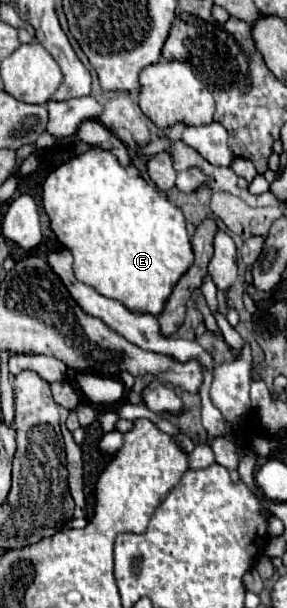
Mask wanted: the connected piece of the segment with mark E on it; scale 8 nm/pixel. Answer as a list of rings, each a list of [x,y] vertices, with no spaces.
[[[91,146],[87,152],[73,156],[45,178],[43,208],[57,240],[75,258],[75,278],[97,288],[103,296],[123,302],[133,312],[159,314],[173,290],[173,284],[177,284],[193,264],[193,250],[183,212],[171,204],[161,190],[145,182],[133,165],[121,166],[117,158],[101,146]]]

